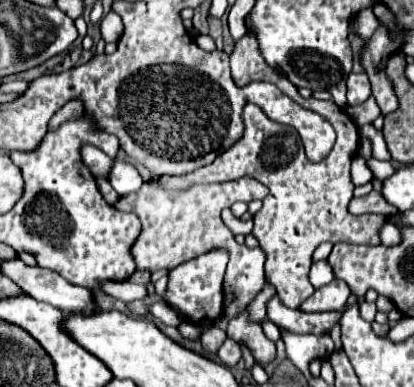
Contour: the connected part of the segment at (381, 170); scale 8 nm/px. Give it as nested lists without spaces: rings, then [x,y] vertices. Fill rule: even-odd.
[[[372,157],[367,162],[367,165],[372,171],[373,176],[381,181],[387,179],[395,172],[394,167],[389,161],[380,161]]]

